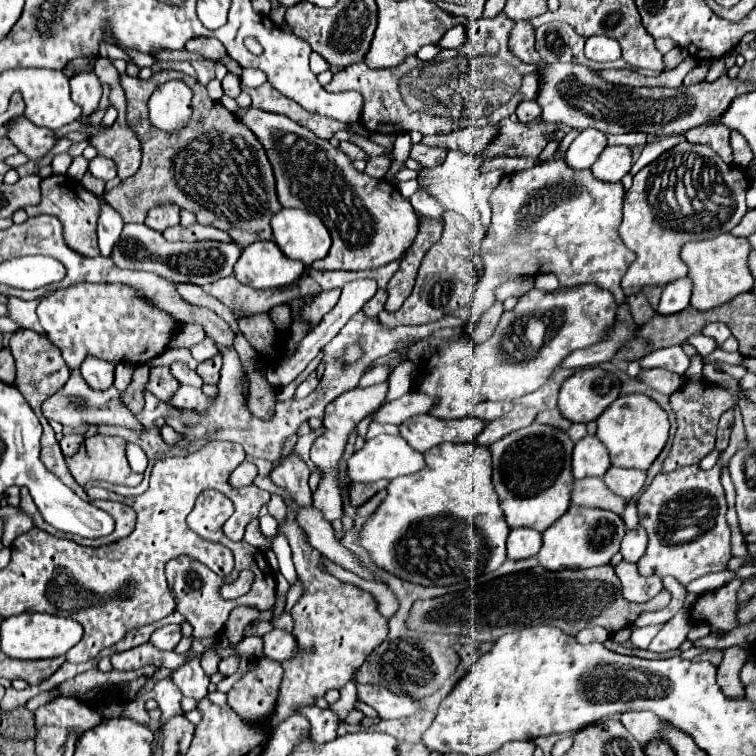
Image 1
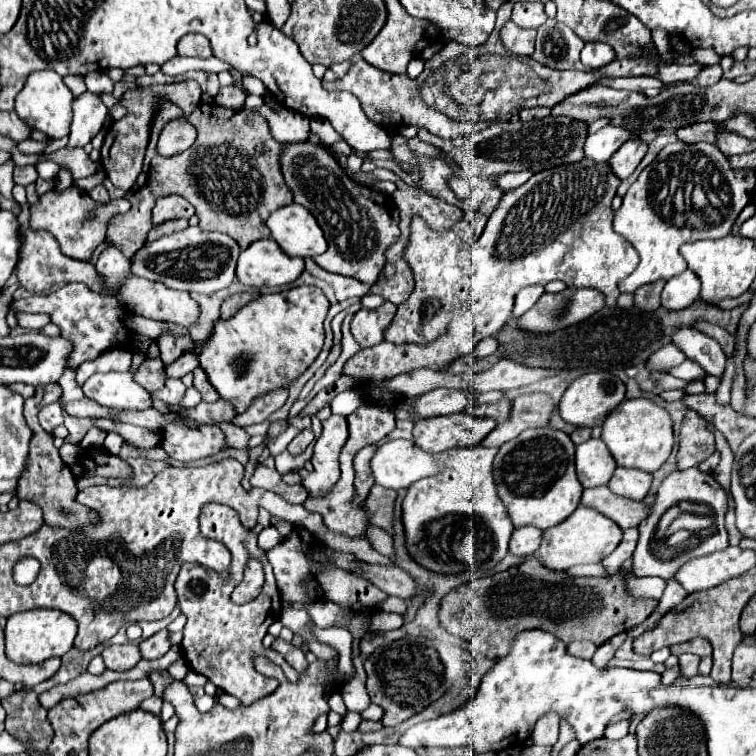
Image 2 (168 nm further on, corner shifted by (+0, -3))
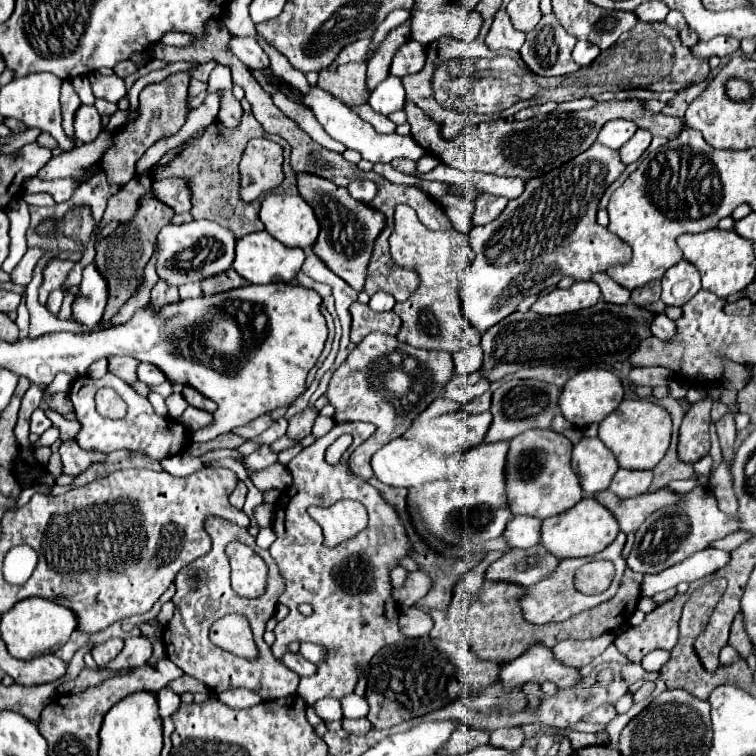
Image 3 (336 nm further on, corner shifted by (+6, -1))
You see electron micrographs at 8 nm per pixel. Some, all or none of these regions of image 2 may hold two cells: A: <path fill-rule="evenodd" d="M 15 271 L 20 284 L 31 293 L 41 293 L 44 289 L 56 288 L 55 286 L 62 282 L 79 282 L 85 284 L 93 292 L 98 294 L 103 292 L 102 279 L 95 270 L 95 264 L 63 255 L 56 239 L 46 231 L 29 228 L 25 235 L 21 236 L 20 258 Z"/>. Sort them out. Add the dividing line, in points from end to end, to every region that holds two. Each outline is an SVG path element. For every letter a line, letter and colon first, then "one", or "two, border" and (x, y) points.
A: one

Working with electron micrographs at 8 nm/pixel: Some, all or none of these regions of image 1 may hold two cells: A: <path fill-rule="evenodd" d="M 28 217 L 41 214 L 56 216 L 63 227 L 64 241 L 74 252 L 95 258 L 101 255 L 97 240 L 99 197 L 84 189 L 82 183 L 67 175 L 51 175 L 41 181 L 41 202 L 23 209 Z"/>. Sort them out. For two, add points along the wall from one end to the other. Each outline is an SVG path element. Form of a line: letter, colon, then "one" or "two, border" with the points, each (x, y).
A: one

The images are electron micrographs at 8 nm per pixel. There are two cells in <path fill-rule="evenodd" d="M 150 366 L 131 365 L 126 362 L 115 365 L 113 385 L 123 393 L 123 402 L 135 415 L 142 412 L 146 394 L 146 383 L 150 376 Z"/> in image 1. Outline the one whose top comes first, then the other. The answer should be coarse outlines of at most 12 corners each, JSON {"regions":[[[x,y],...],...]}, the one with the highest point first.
{"regions":[[[115,365],[113,385],[122,393],[128,389],[137,366]],[[137,365],[123,402],[135,415],[142,412],[150,366]]]}

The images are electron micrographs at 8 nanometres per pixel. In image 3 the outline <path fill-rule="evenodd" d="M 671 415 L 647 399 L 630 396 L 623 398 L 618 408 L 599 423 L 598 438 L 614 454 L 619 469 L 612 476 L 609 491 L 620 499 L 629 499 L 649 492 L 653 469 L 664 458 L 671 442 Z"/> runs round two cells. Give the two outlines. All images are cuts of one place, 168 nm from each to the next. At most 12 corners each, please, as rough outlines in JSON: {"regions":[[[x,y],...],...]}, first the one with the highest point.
{"regions":[[[624,397],[597,436],[619,468],[653,470],[669,448],[671,415]],[[619,468],[609,491],[620,499],[649,492],[653,470]]]}

